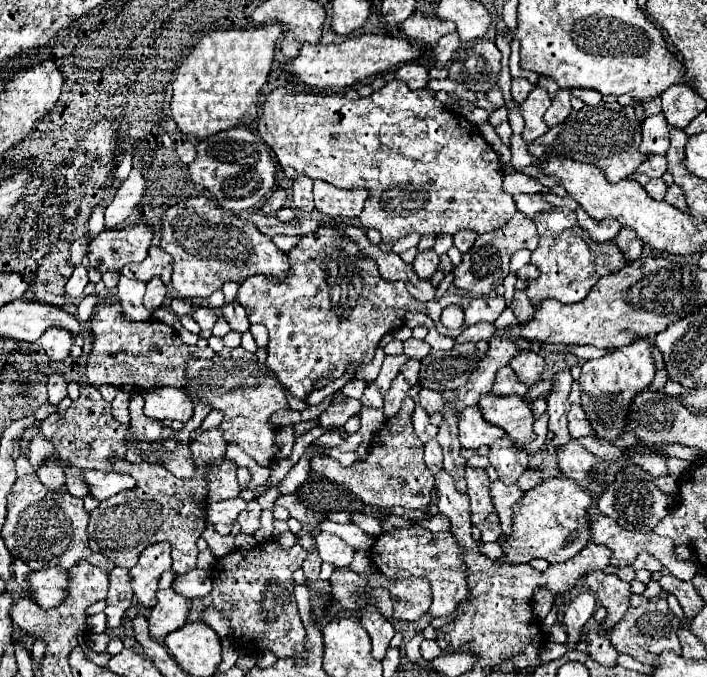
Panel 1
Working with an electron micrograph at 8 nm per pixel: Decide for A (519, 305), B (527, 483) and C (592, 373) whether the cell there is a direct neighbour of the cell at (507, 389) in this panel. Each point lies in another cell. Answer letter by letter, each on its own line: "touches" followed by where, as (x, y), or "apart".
A: apart
B: apart
C: apart

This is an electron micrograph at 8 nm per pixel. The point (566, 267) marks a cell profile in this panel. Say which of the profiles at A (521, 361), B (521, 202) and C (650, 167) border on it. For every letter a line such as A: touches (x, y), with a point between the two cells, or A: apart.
A: apart
B: touches (540, 212)
C: apart

